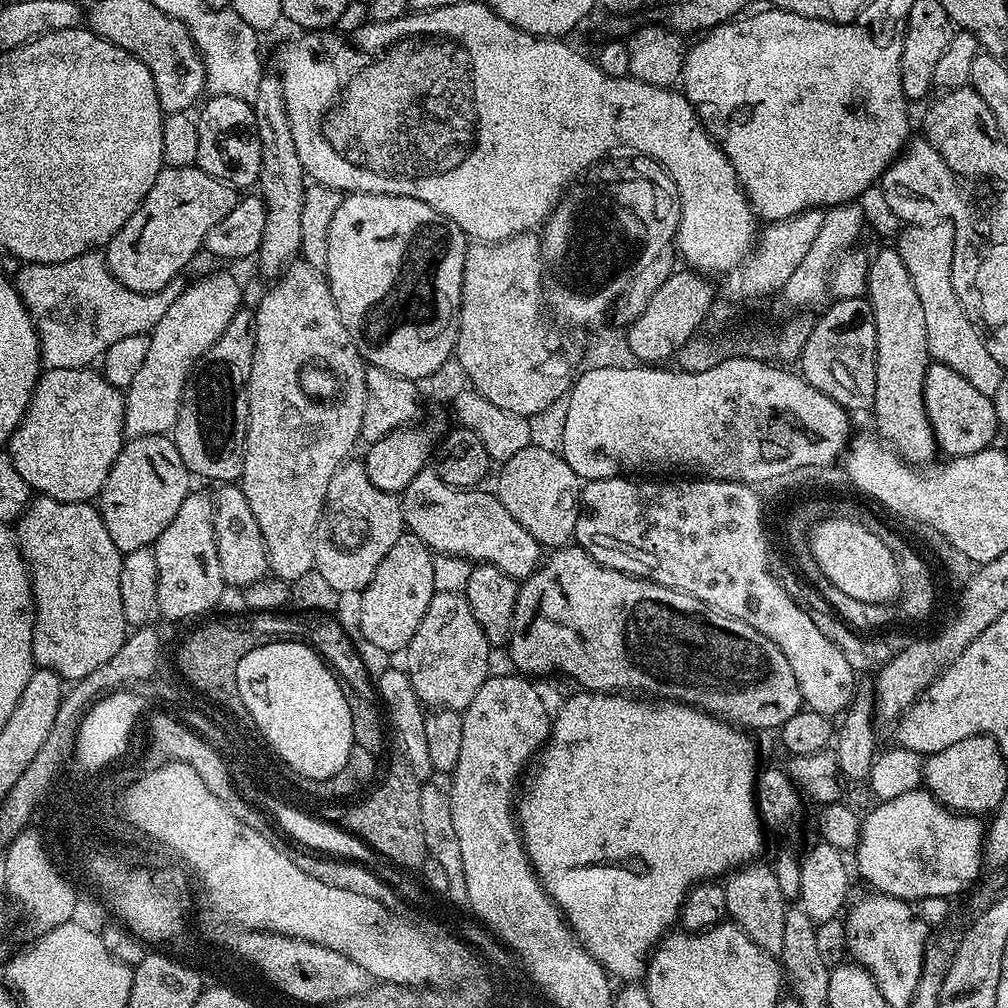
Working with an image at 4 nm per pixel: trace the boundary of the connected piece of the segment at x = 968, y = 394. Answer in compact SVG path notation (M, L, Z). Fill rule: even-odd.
M937 362L929 363L924 379L924 405L936 443L945 457L969 456L993 447L998 429L993 397L982 394L975 386L970 386L962 374L950 370L950 366Z

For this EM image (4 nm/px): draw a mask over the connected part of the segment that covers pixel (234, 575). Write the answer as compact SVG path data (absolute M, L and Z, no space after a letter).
M224 482L212 496L212 517L214 518L214 534L218 546L218 566L222 566L222 578L225 585L232 584L237 590L249 588L263 576L269 575L268 551L262 538L262 530L258 530L258 518L250 511L250 502L246 502L246 494L235 483Z

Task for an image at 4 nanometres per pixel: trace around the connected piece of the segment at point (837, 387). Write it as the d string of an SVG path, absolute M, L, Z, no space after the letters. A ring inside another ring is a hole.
M864 296L845 300L833 299L832 305L820 316L820 321L809 327L808 337L798 357L799 375L806 383L838 402L849 413L855 414L859 408L871 409L876 397L876 331L874 330L874 310Z

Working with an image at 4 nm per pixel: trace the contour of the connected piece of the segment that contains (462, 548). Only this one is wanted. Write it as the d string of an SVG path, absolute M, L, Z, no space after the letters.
M426 466L403 490L404 527L422 538L433 553L493 564L513 578L531 576L542 560L540 543L506 510L497 495L480 491L484 490L450 486L439 471L431 472Z

